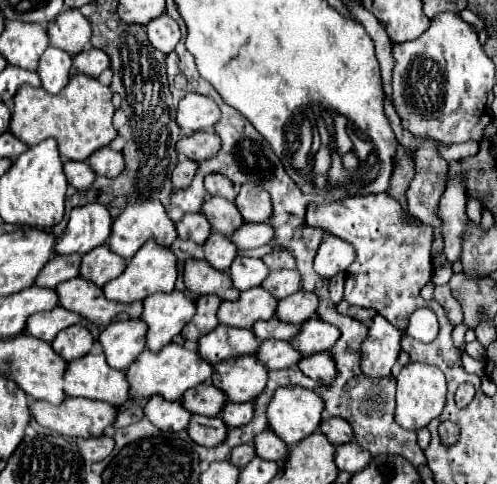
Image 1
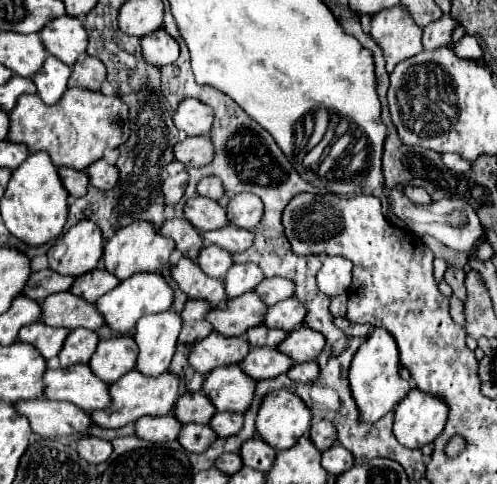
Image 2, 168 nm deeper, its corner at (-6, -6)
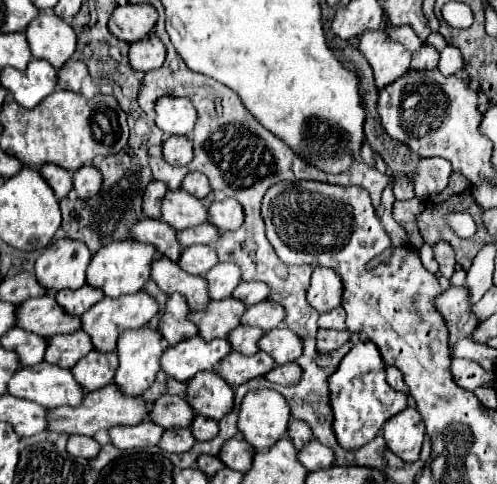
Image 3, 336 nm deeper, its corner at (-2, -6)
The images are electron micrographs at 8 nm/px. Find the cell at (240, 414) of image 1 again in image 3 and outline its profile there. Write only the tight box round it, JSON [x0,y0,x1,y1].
[191,417,219,441]

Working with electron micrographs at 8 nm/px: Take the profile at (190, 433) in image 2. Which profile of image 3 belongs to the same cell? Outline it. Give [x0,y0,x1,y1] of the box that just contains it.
[159,429,195,453]

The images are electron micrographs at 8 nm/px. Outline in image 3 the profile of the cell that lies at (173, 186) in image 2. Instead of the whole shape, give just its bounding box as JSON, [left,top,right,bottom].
[143,181,167,219]

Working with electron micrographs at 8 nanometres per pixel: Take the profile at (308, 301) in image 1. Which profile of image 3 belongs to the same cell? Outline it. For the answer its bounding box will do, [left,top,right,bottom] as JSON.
[241,301,285,331]

